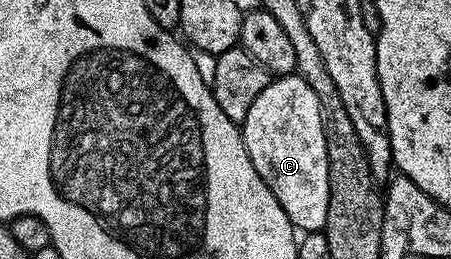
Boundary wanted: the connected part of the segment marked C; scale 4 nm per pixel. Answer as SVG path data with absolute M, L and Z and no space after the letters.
M296 73L271 78L264 93L252 101L252 109L248 109L248 117L244 117L240 130L256 173L272 189L272 197L280 201L280 209L288 213L288 221L299 232L321 232L328 221L328 145L324 141L324 125L320 125L320 101L308 81Z

